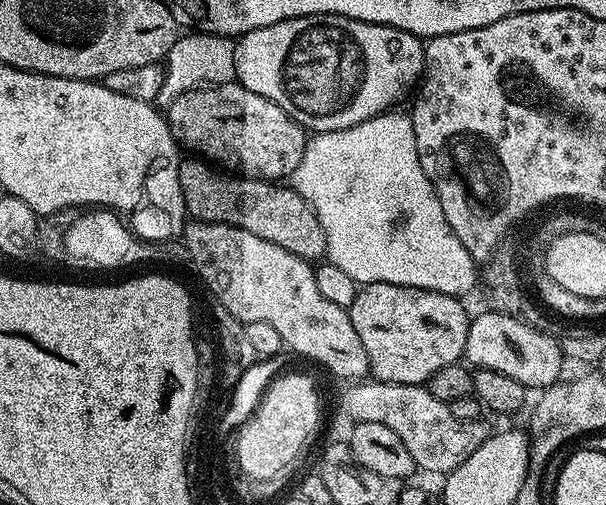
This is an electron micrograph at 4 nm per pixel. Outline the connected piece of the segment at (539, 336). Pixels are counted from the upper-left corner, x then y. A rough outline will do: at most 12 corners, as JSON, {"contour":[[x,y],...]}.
{"contour":[[519,315],[468,322],[463,359],[550,388],[566,364],[560,340]]}

